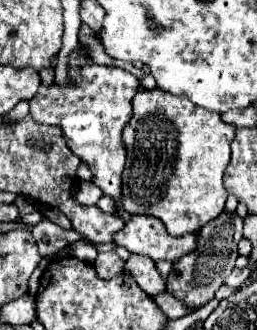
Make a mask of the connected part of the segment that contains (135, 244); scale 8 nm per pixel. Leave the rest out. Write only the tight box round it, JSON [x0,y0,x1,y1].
[113,215,193,262]

